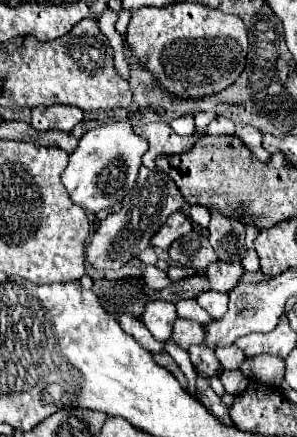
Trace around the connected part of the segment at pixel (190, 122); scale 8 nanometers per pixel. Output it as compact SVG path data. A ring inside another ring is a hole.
M187 113L181 115L177 121L173 121L171 125L179 135L191 135L195 131L195 113Z

